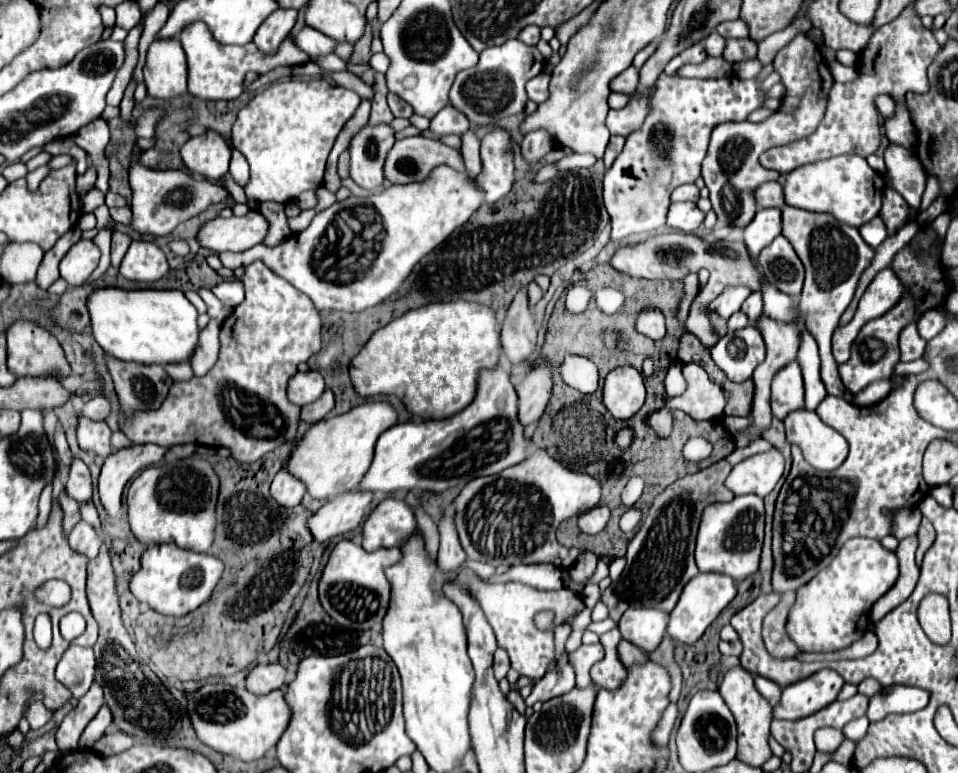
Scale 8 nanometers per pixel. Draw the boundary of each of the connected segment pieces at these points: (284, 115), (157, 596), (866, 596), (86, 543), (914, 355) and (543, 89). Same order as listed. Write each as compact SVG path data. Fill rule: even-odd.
M326 79L286 81L256 93L248 105L238 111L232 125L232 147L238 149L250 165L250 183L244 189L246 197L258 203L288 203L302 191L318 189L332 145L358 105L358 93L332 85Z
M174 543L148 547L140 557L140 565L140 571L130 579L132 595L140 603L146 603L154 611L170 617L182 617L202 605L210 597L214 585L218 583L218 577L222 575L222 561L208 553L180 549Z
M854 537L836 559L812 581L796 589L796 601L786 619L786 633L800 651L838 651L858 641L870 623L870 607L894 585L898 559L880 541Z
M80 519L80 521L74 525L68 541L70 541L72 549L78 549L78 551L86 553L90 559L96 557L96 553L100 551L100 545L102 545L102 539L100 539L100 535L96 533L96 529L94 529L90 523L86 523L84 519Z
M914 323L902 329L902 333L900 333L900 353L902 353L900 361L920 359L924 353L924 347L926 347L926 341L922 341Z
M541 72L532 78L526 84L526 93L528 93L528 97L530 97L534 103L546 101L546 97L549 97L549 82L550 75L545 72Z

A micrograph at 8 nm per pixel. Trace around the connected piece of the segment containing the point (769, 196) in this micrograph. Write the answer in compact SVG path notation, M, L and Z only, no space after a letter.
M770 181L770 183L760 185L754 195L756 195L758 207L784 207L786 205L784 191L778 181Z

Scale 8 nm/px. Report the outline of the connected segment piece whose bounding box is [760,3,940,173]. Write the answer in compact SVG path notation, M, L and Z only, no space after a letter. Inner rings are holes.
M910 3L900 13L898 19L880 27L872 35L868 47L860 55L862 57L858 65L860 77L852 83L834 83L830 97L828 97L826 115L822 123L818 125L818 129L802 141L794 141L786 147L776 147L776 149L766 151L760 157L760 163L766 169L774 169L778 173L790 173L800 165L814 163L820 159L830 159L836 155L854 153L860 157L868 157L876 153L880 145L880 113L874 105L874 97L880 93L886 93L896 101L904 101L906 65L910 65L910 59L934 59L938 49L940 49L938 41L928 29L924 29L918 13L914 11L914 3ZM890 49L896 49L892 63L890 63Z

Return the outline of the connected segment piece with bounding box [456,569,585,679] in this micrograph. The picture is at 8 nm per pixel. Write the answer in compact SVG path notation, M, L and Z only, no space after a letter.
M464 569L456 581L462 585L468 585L472 589L474 597L478 599L478 603L480 605L484 603L482 611L496 633L498 645L506 647L510 661L512 661L512 669L518 675L526 675L532 679L544 677L548 663L554 659L555 645L552 631L538 631L534 627L534 615L542 609L552 609L555 614L554 623L559 625L566 623L570 617L574 617L576 613L580 613L585 608L582 597L576 593L576 599L574 599L574 593L566 587L562 587L558 591L538 591L532 587L532 593L528 593L530 585L524 585L524 583L486 583L472 569Z

